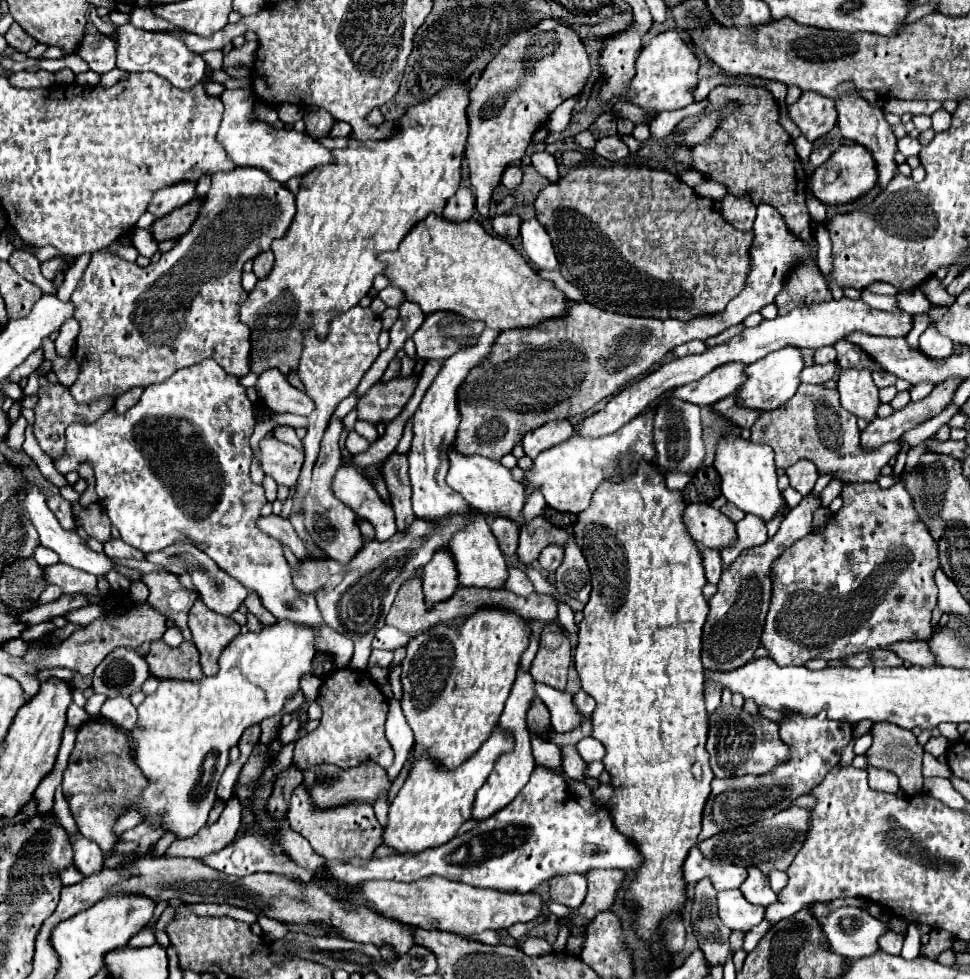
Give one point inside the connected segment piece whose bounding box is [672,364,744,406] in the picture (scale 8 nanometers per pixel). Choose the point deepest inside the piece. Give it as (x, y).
(722, 382)

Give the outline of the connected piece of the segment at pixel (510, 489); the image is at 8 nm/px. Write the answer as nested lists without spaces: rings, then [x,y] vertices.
[[[448,452],[452,470],[448,470],[446,482],[452,486],[458,494],[462,494],[478,512],[484,512],[486,516],[500,516],[512,520],[516,526],[524,524],[522,508],[526,504],[526,492],[520,482],[516,482],[508,468],[504,468],[496,460],[486,460],[482,456],[462,456],[458,452]]]

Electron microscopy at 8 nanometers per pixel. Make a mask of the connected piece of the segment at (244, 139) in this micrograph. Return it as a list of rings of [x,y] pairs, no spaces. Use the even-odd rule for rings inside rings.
[[[224,90],[220,96],[224,104],[224,118],[218,132],[218,140],[224,144],[224,150],[232,158],[236,166],[250,166],[264,170],[272,180],[286,184],[292,176],[304,176],[310,170],[330,164],[334,158],[328,148],[324,148],[318,140],[310,138],[308,134],[300,134],[296,130],[274,130],[266,122],[252,122],[250,112],[254,106],[252,90]]]

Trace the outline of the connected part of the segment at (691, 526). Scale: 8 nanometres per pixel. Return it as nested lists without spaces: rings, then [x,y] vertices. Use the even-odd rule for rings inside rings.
[[[702,502],[688,504],[682,520],[692,540],[702,542],[710,548],[722,550],[724,546],[736,540],[734,522],[728,520],[720,510],[708,504],[702,504]]]

